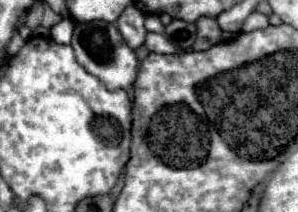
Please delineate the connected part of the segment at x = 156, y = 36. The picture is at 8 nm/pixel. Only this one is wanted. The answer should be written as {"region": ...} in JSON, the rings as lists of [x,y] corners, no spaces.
{"region":[[[148,33],[144,45],[152,53],[176,53],[176,49],[170,45],[170,41],[166,41],[166,37],[162,33]]]}

